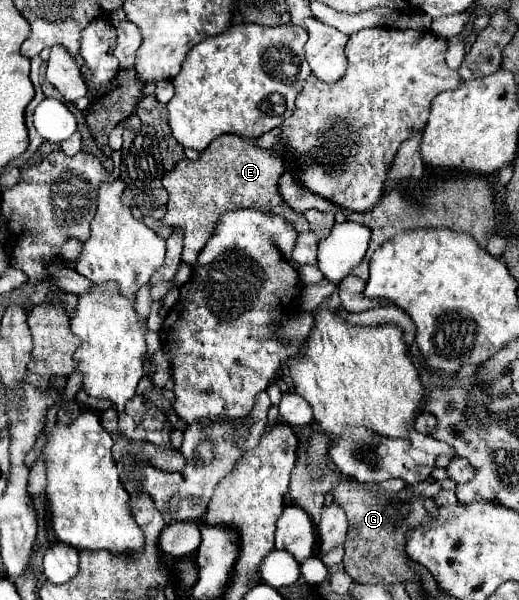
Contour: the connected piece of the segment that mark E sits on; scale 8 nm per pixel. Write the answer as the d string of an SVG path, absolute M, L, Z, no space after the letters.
M224 134L218 140L214 140L196 162L192 160L182 160L174 170L170 170L164 176L164 188L168 190L168 212L162 218L164 224L168 226L178 226L184 228L184 252L182 252L182 262L186 264L194 264L198 252L204 248L204 244L208 242L208 238L214 234L214 224L218 222L220 214L224 214L226 210L234 210L234 208L258 208L270 214L278 214L284 216L286 220L290 220L294 224L294 228L298 232L308 230L308 222L304 218L302 212L290 210L290 206L286 206L286 202L282 202L282 196L278 194L278 178L286 172L286 158L274 150L264 150L258 144L258 138L244 138L238 134Z

